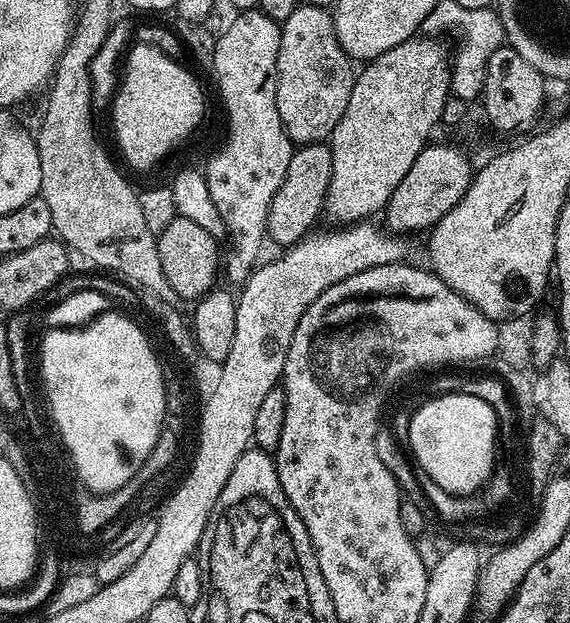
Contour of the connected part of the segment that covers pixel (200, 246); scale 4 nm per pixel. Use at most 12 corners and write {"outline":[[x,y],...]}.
{"outline":[[175,217],[156,238],[167,282],[184,303],[217,284],[222,249]]}

